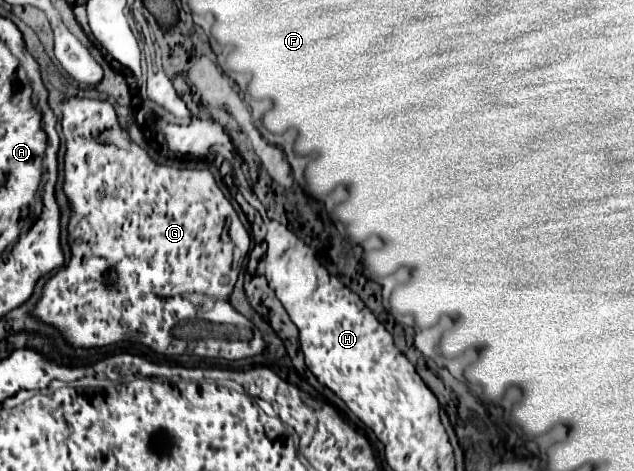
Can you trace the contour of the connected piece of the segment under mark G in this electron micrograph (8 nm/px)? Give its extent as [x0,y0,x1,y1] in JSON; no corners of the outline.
[33,100,265,360]

